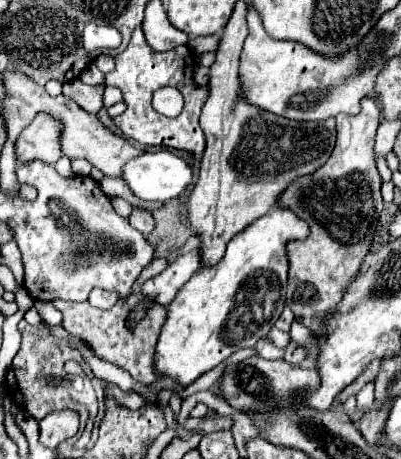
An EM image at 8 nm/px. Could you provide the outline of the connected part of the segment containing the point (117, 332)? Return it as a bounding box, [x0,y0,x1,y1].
[53,258,169,384]

